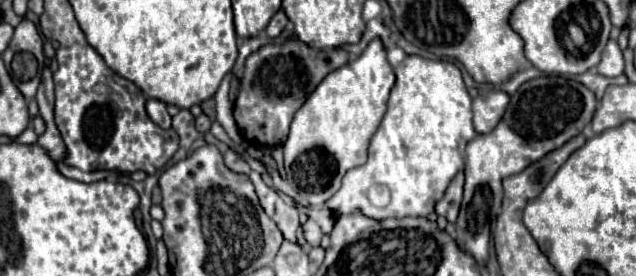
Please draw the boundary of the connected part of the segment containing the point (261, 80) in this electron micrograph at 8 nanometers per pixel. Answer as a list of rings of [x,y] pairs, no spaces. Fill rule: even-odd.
[[[287,40],[283,44],[267,44],[263,48],[259,48],[257,52],[253,52],[247,62],[245,62],[245,70],[241,76],[241,90],[237,94],[235,100],[235,120],[239,130],[245,134],[245,138],[249,140],[257,140],[263,146],[275,146],[275,144],[283,144],[287,140],[289,134],[289,124],[293,120],[295,110],[299,110],[303,106],[303,102],[307,100],[307,96],[319,86],[319,82],[333,70],[337,70],[339,66],[343,66],[349,60],[349,54],[343,48],[335,48],[331,52],[327,50],[313,50],[307,44],[299,42],[299,40]]]

